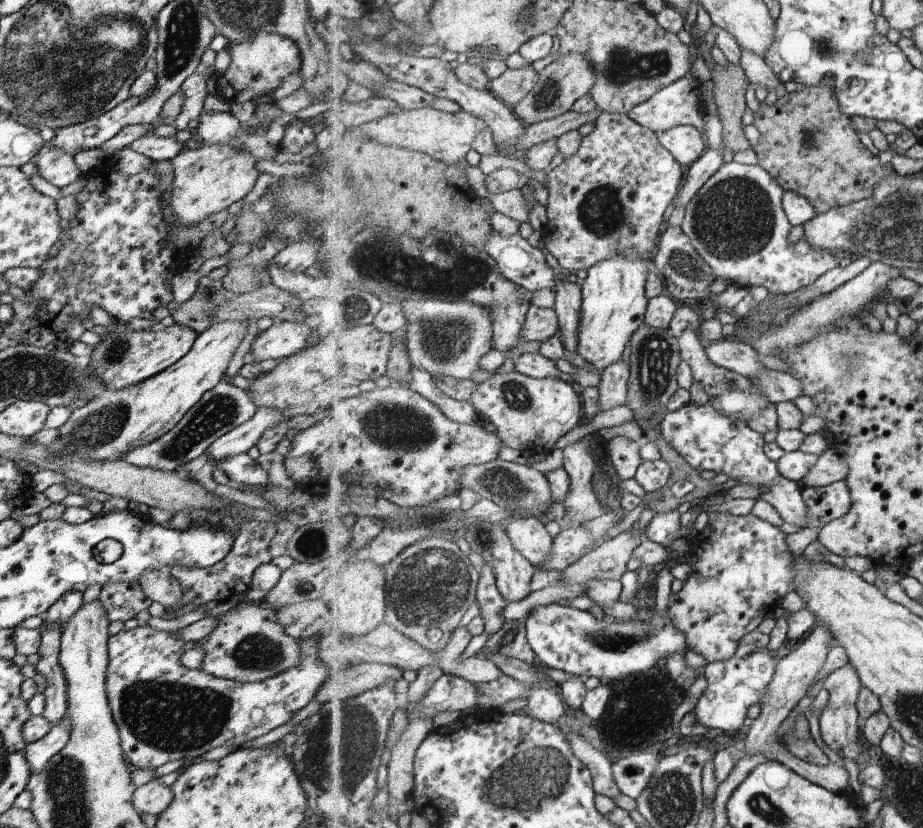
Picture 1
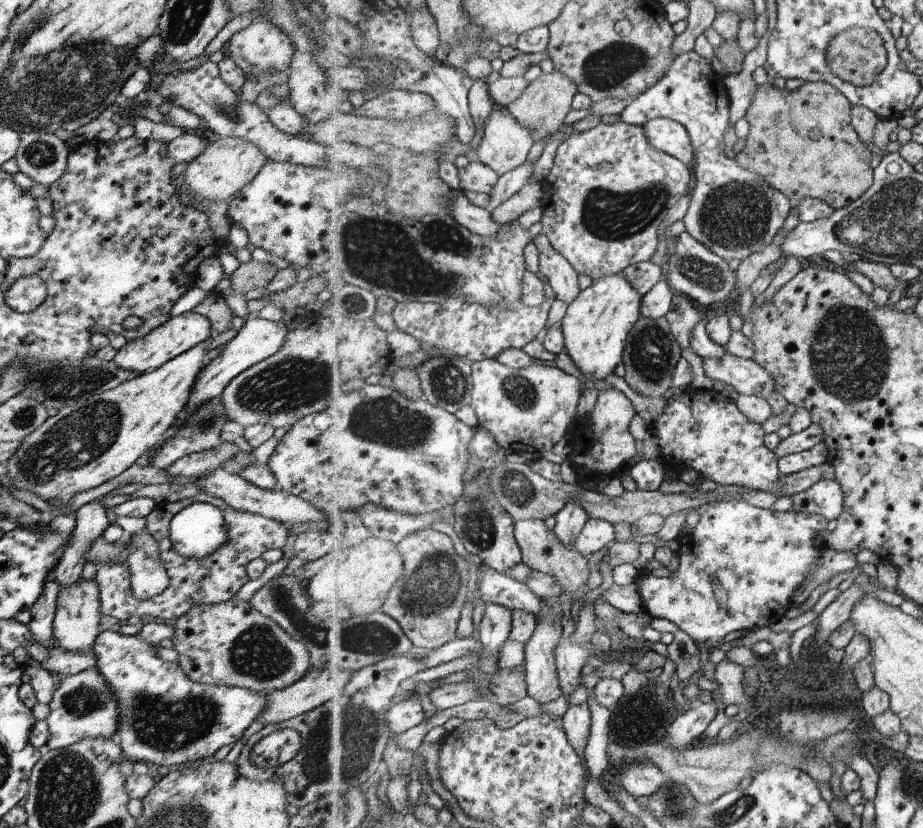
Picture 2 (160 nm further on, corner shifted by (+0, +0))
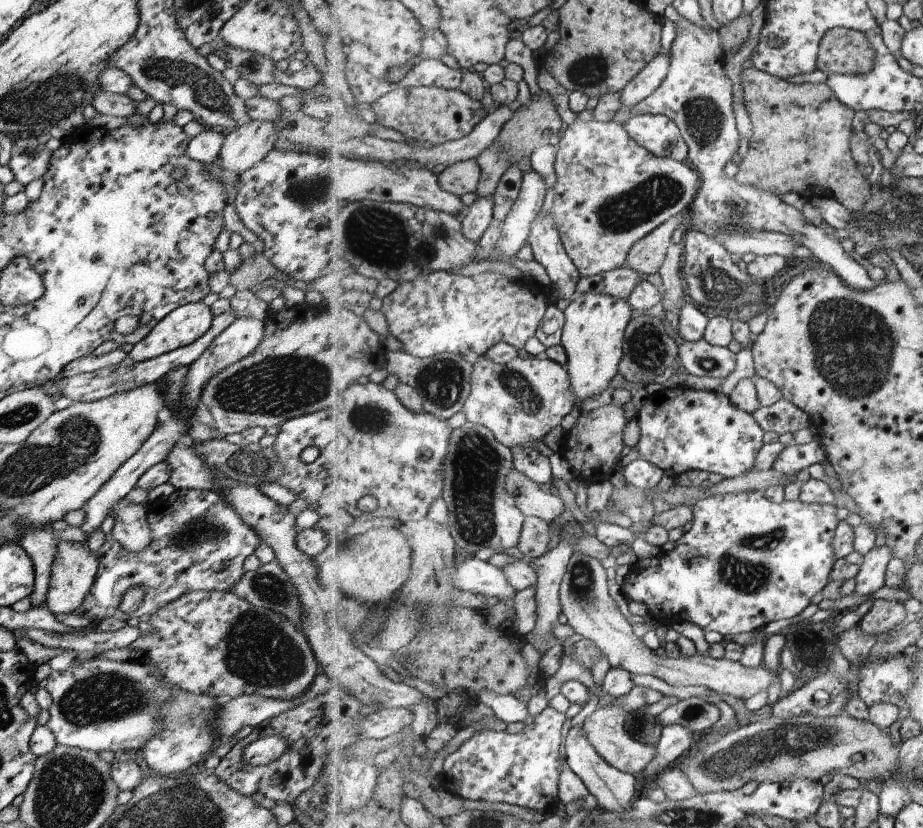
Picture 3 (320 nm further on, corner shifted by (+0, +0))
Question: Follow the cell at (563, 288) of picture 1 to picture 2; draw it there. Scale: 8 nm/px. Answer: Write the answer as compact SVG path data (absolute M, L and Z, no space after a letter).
M543 231L537 234L533 242L539 250L539 270L548 278L555 298L567 304L574 301L582 291L578 270L553 246Z

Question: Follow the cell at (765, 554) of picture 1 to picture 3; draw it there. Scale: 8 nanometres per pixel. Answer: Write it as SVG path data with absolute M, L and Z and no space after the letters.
M749 489L746 491L705 497L693 504L693 507L693 525L676 541L675 548L662 556L638 560L632 566L627 578L621 584L621 591L627 599L633 599L634 601L647 604L649 607L649 618L656 624L671 625L687 620L698 625L704 632L716 630L721 633L725 639L728 639L729 636L733 636L733 634L759 631L760 629L762 630L764 626L767 626L769 622L781 620L781 618L793 618L793 616L801 614L801 612L811 604L813 596L817 596L817 594L829 584L829 574L831 574L833 564L835 564L835 546L833 546L833 538L835 538L835 530L837 530L837 524L839 524L839 516L837 516L838 505L806 503L800 498L794 501L776 503L766 495L765 489Z

